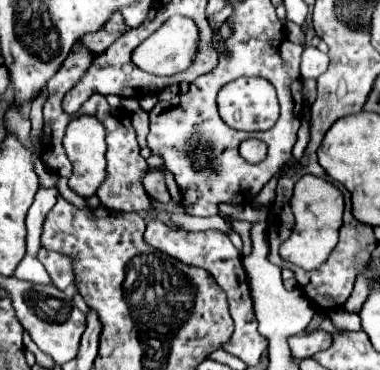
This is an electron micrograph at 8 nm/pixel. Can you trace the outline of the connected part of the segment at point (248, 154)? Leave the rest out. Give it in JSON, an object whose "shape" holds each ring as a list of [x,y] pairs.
{"shape":[[[247,139],[247,141],[241,143],[239,153],[241,153],[241,157],[247,163],[253,163],[255,165],[255,163],[261,163],[267,157],[267,147],[265,147],[265,143],[261,143],[257,139]]]}

